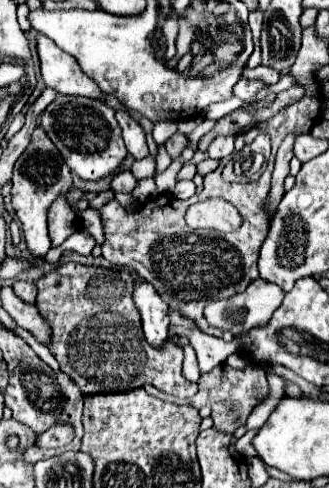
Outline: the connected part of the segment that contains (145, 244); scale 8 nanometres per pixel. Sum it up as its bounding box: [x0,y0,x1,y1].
[101,169,269,342]

